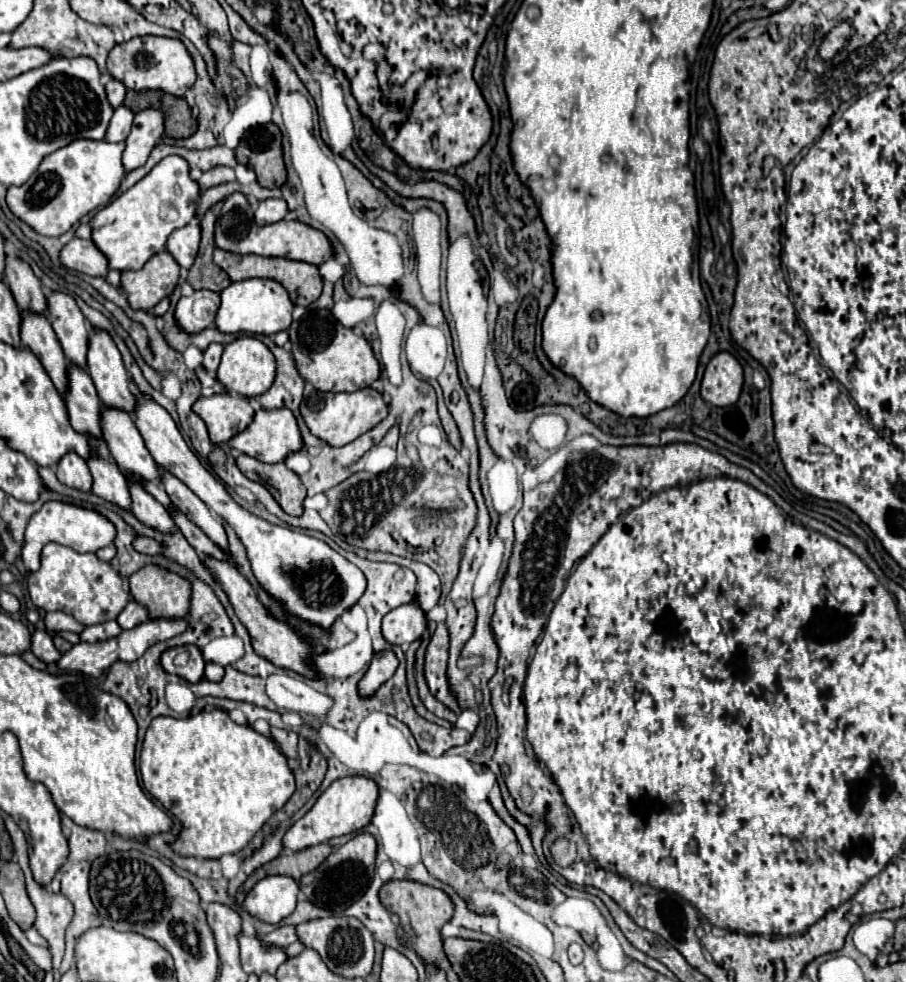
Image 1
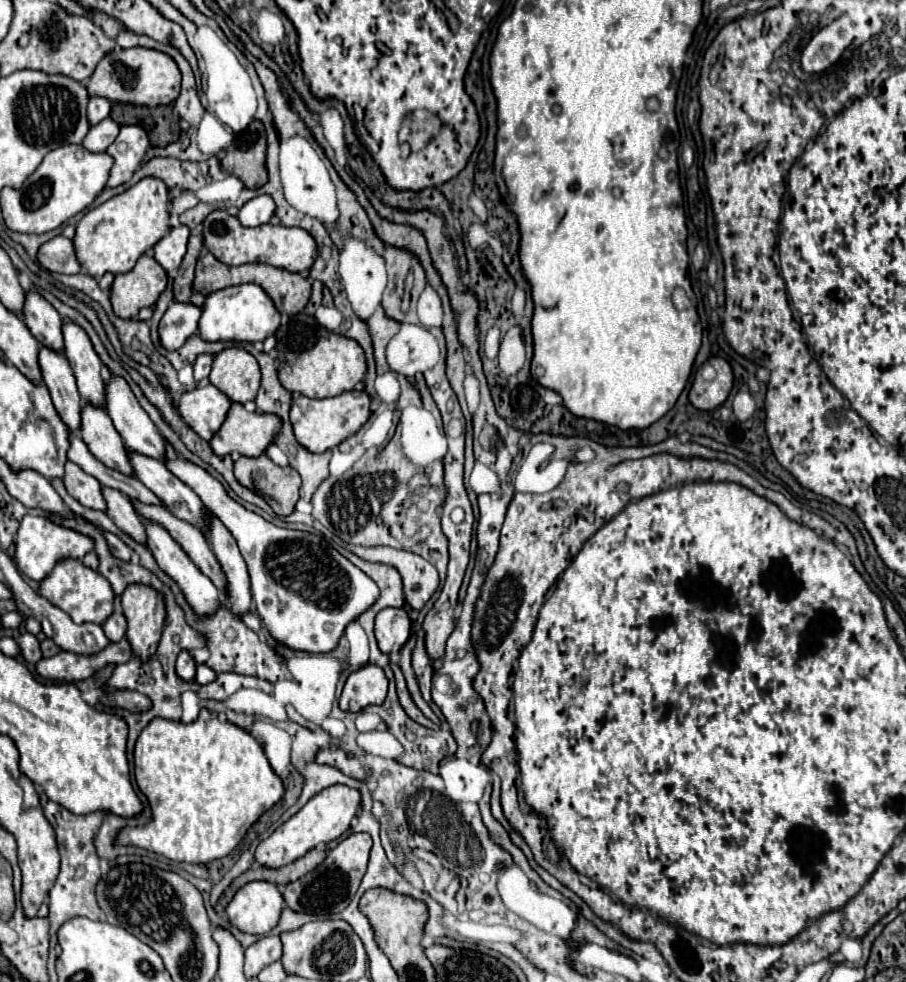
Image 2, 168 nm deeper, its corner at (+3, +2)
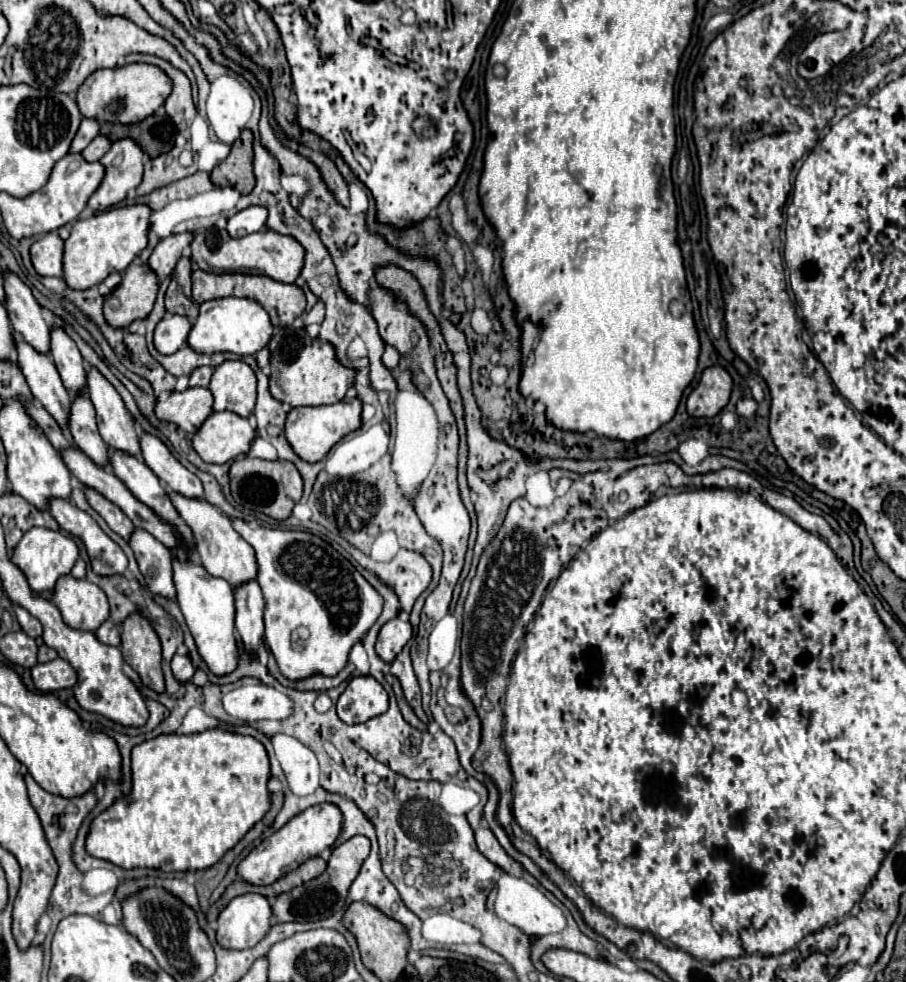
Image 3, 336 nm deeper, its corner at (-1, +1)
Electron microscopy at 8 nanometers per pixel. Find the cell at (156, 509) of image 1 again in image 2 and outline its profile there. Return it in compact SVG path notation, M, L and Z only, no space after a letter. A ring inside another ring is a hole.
M143 521L143 527L147 529L147 547L149 547L149 551L151 551L153 557L157 559L159 567L161 567L169 577L173 577L173 579L181 585L181 589L183 589L187 601L191 603L191 607L193 607L199 615L215 613L215 609L217 609L221 603L219 603L219 597L217 597L219 591L217 591L217 587L211 583L211 579L205 577L205 575L193 565L193 561L187 557L187 553L181 549L181 545L167 533L167 529L163 529L163 525L147 525L147 521Z

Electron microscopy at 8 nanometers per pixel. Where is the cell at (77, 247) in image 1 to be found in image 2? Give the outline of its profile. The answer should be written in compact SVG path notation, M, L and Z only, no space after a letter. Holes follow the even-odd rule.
M57 235L39 249L39 263L57 273L81 273L81 265L71 239Z

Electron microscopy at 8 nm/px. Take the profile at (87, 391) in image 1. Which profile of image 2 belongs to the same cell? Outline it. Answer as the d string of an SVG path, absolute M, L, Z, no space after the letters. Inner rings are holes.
M83 405L79 433L83 441L87 441L91 453L95 453L95 457L99 457L99 461L103 461L107 467L119 469L127 475L133 473L125 455L123 439L103 409L91 409L91 405Z

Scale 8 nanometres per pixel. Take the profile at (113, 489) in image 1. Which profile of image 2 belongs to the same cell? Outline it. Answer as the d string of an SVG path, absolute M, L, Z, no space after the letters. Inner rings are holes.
M103 487L103 499L107 503L107 515L113 519L113 523L133 539L145 543L145 529L135 513L135 507L131 505L131 499L125 493L119 493L119 489L107 487Z

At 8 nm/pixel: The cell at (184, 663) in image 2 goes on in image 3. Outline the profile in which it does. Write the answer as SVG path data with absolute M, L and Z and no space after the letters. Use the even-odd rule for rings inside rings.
M175 654L175 656L173 656L173 660L171 660L171 670L173 670L173 674L175 674L175 678L177 678L179 682L191 680L191 676L193 676L193 672L195 672L191 660L189 660L187 656L183 656L183 654Z

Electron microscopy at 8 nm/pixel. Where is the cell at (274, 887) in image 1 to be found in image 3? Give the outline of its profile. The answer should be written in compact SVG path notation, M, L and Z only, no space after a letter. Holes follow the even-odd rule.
M265 896L233 898L217 918L217 944L229 950L253 948L271 930L271 904Z

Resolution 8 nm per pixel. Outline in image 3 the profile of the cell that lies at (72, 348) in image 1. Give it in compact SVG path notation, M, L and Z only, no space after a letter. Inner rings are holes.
M95 370L87 372L89 398L97 410L99 432L111 452L123 452L127 456L141 458L139 430L125 410L125 404L117 390Z

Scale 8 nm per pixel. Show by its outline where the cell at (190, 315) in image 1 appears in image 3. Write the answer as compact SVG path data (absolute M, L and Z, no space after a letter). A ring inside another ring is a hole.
M165 314L155 328L153 344L159 354L175 354L187 340L191 322L185 316Z

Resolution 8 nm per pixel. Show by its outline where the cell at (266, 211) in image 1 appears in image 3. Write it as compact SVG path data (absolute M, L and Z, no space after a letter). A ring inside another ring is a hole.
M249 206L227 220L227 232L231 238L243 238L247 234L263 230L265 220L267 220L267 210L263 206Z

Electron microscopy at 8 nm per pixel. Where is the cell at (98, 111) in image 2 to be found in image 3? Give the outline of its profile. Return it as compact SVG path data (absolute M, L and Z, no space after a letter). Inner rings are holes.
M83 118L81 120L81 126L71 142L71 150L69 152L83 152L83 148L99 134L99 122L97 120L87 120Z

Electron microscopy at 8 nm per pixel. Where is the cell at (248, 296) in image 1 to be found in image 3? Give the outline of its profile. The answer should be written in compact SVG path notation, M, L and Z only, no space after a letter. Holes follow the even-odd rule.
M217 298L203 302L199 308L197 322L193 324L187 344L197 354L215 354L215 352L233 352L239 356L253 356L265 348L271 340L273 326L267 312L255 300L249 298Z

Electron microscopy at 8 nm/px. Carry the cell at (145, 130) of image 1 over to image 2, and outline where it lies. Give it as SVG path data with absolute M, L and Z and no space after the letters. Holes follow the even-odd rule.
M123 125L119 137L107 149L107 153L115 159L107 187L117 187L129 181L133 171L141 165L147 147L149 147L149 137L141 125Z

